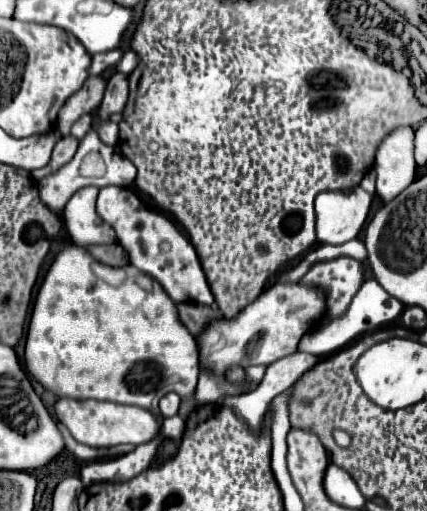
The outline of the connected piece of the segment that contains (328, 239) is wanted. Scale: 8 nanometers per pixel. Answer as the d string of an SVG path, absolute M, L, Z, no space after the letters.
M363 188L323 192L315 200L317 240L323 244L341 244L353 240L369 214L373 196Z

